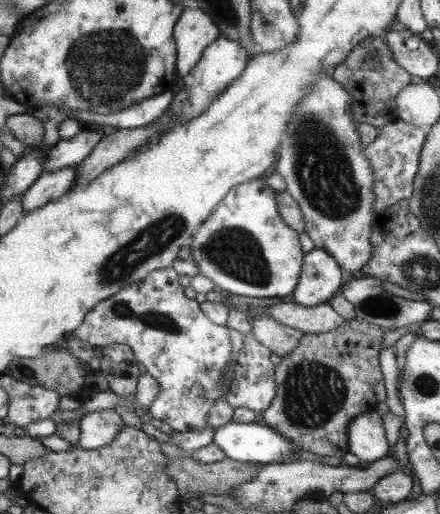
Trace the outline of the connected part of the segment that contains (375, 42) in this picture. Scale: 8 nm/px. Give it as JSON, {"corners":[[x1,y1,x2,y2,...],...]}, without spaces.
{"corners":[[382,34,372,35,362,40,362,43,346,56,344,62,334,67,332,78,340,82,342,88,352,96,350,116,354,121,377,128,397,121,397,97,416,82,410,73,396,63,394,54,384,42]]}

